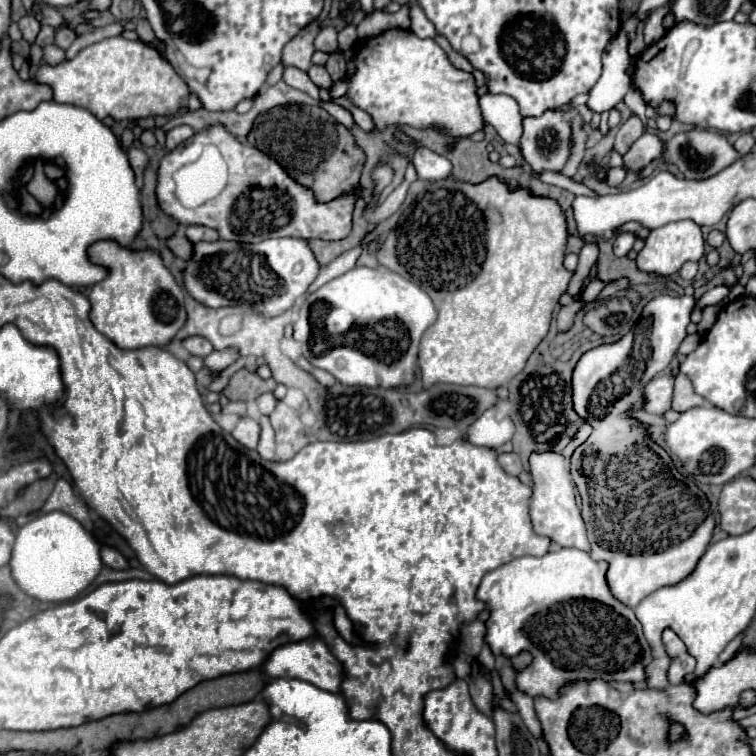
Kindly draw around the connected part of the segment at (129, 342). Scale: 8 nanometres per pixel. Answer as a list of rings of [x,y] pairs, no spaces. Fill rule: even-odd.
[[[97,240],[89,246],[87,256],[93,264],[103,266],[109,276],[91,286],[91,322],[111,338],[119,348],[133,350],[145,346],[167,346],[183,326],[187,314],[183,306],[183,290],[173,274],[165,268],[157,250],[131,250],[115,240]]]

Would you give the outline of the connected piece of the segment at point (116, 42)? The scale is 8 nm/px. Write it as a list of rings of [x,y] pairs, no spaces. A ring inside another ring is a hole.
[[[123,36],[117,38],[105,38],[97,44],[91,44],[83,48],[73,60],[65,60],[61,64],[53,66],[39,66],[37,70],[37,82],[49,84],[53,88],[53,100],[59,104],[71,104],[89,110],[95,118],[103,120],[111,116],[113,120],[141,120],[149,116],[171,116],[181,110],[183,100],[191,94],[189,86],[179,78],[179,74],[173,70],[169,60],[161,56],[153,46],[141,42],[141,40],[127,40]]]

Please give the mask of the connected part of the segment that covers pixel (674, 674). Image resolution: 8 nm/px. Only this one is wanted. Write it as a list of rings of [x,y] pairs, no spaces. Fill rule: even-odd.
[[[671,628],[663,630],[663,646],[671,658],[671,666],[667,670],[669,684],[685,684],[685,676],[695,670],[695,658],[687,652],[687,646]]]

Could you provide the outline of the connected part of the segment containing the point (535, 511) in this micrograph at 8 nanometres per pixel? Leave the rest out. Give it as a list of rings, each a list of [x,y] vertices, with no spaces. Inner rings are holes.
[[[553,450],[533,452],[529,456],[529,474],[533,478],[533,496],[529,502],[533,530],[541,536],[549,536],[559,546],[573,546],[573,548],[589,552],[587,530],[585,530],[581,512],[575,504],[575,488],[571,484],[565,456]]]

